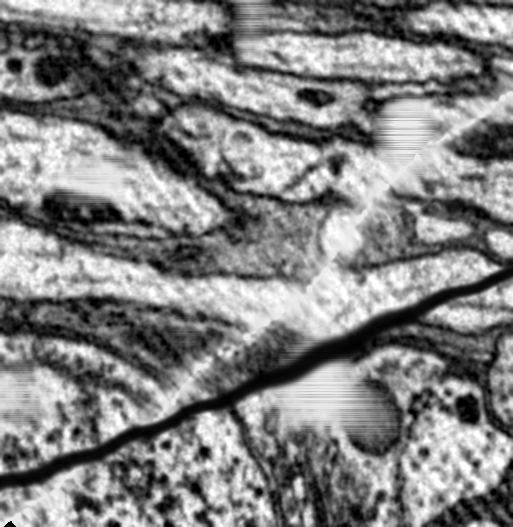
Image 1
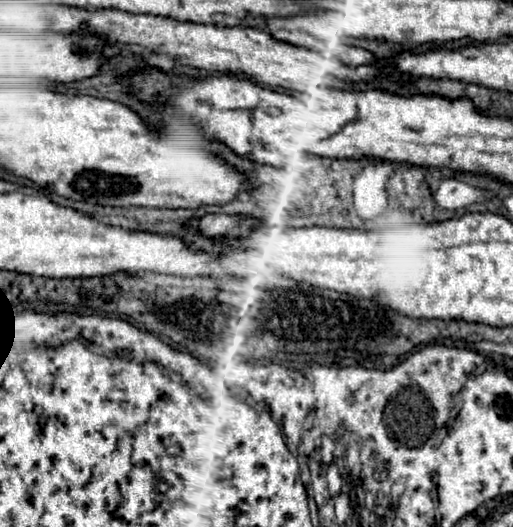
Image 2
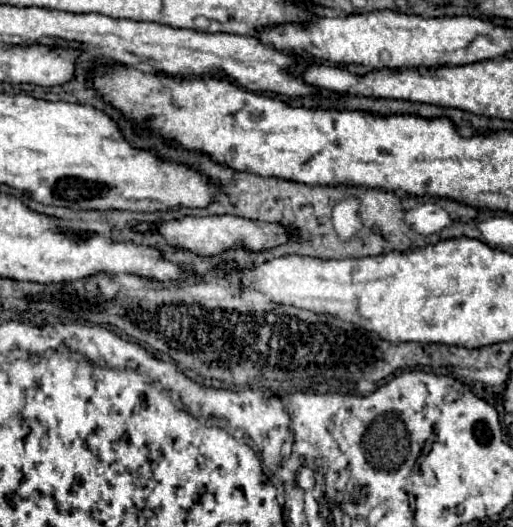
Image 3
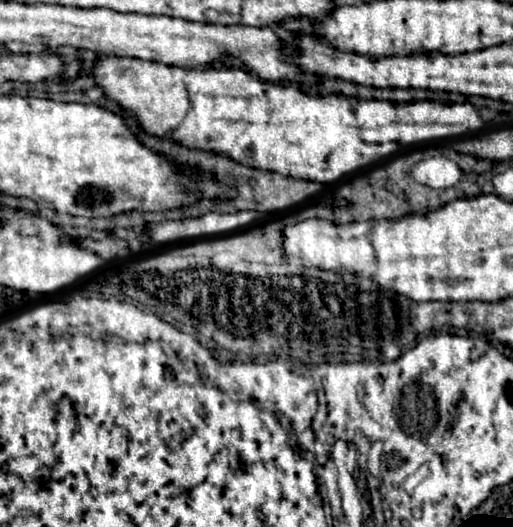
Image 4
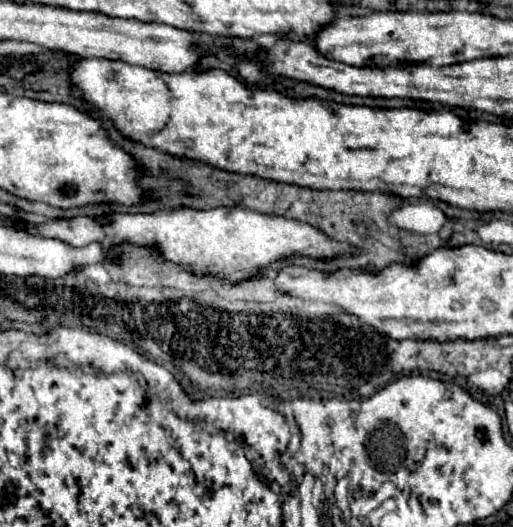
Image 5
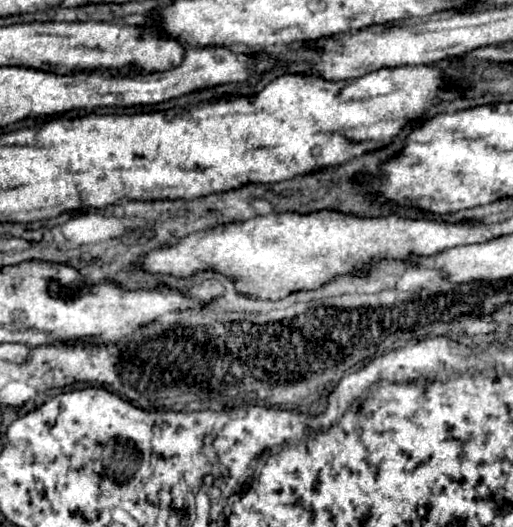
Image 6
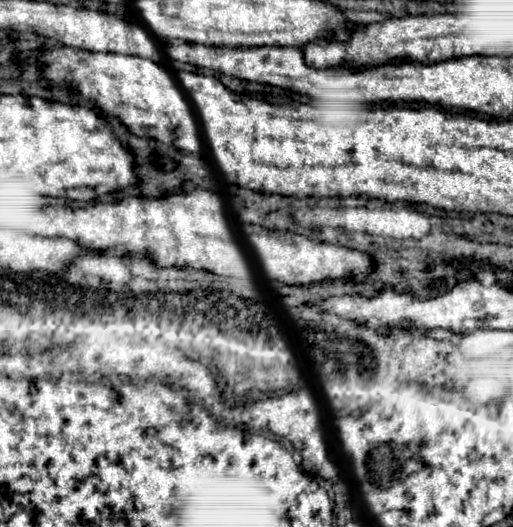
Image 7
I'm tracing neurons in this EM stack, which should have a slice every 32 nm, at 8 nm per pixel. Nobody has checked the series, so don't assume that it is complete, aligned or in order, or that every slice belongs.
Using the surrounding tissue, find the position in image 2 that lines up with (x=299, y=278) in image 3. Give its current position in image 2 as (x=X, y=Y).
(x=322, y=254)

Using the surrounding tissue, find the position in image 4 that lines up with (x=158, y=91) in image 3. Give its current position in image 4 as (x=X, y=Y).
(x=173, y=86)

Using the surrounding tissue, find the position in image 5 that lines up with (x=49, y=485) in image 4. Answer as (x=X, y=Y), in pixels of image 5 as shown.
(x=15, y=501)

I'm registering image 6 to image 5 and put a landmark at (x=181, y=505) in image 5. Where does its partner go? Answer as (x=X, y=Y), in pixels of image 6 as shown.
(x=326, y=513)

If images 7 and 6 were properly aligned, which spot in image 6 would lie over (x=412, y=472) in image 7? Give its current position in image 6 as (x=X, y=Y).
(x=97, y=471)

